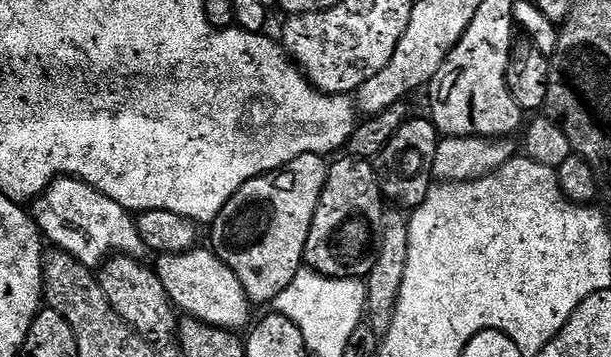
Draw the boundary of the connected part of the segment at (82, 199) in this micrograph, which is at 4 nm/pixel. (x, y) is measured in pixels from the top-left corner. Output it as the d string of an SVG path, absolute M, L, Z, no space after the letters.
M61 177L54 180L37 199L31 200L30 214L33 221L36 222L36 228L39 229L41 236L55 250L65 251L70 257L74 257L87 267L99 268L113 255L129 255L132 259L143 260L149 254L147 245L138 234L133 212L127 211L125 207L118 205L118 201L106 197L106 193L94 189L94 185L81 179Z

